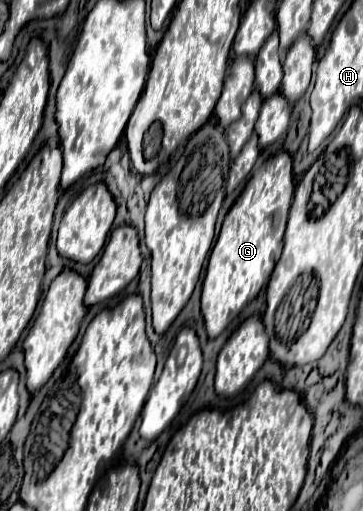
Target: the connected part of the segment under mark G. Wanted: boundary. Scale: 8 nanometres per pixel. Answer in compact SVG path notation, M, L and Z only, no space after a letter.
M279 153L267 159L247 181L243 193L227 213L219 239L211 251L207 275L201 293L201 311L205 329L211 339L219 337L225 327L253 301L267 285L269 275L281 257L287 213L293 201L293 157Z

